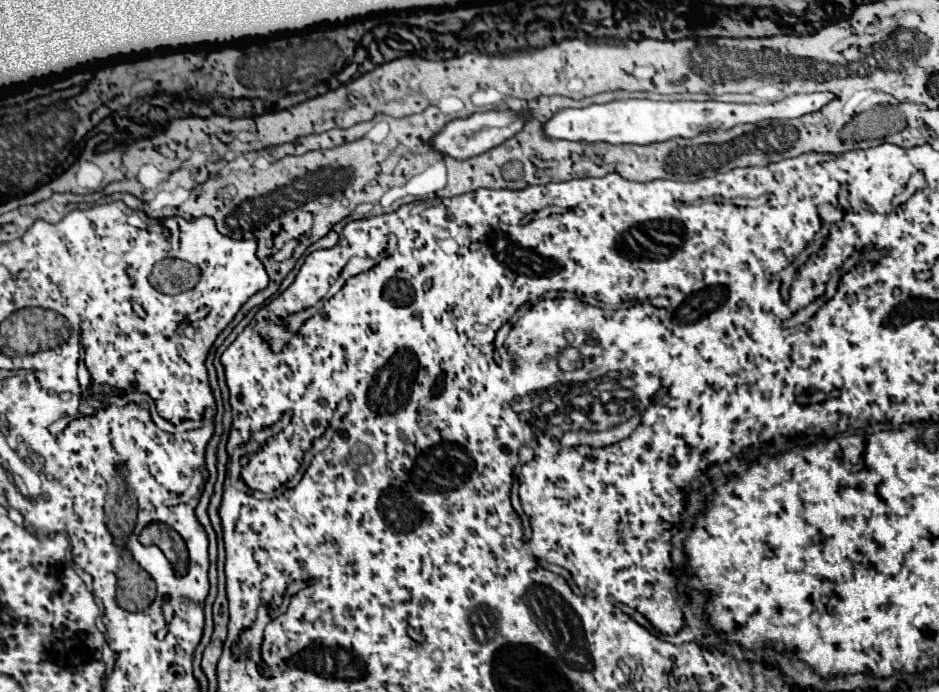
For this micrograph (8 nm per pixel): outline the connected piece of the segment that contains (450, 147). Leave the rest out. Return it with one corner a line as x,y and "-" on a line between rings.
507,108
477,112
465,120
449,122
439,134
435,134
431,138
431,146
433,146
433,150
437,150
443,156
451,156
455,160
467,160
471,156
477,156
481,152
487,152
487,150
503,144
507,138
517,134
521,128
523,128
523,118

